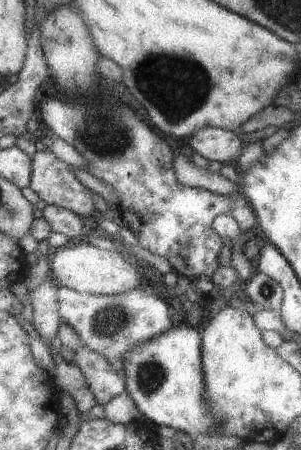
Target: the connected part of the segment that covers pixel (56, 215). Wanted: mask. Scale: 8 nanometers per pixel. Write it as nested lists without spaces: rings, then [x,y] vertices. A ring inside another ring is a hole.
[[[46,205],[41,217],[49,224],[50,231],[65,235],[69,242],[77,241],[85,234],[86,221],[69,210],[56,205]]]

